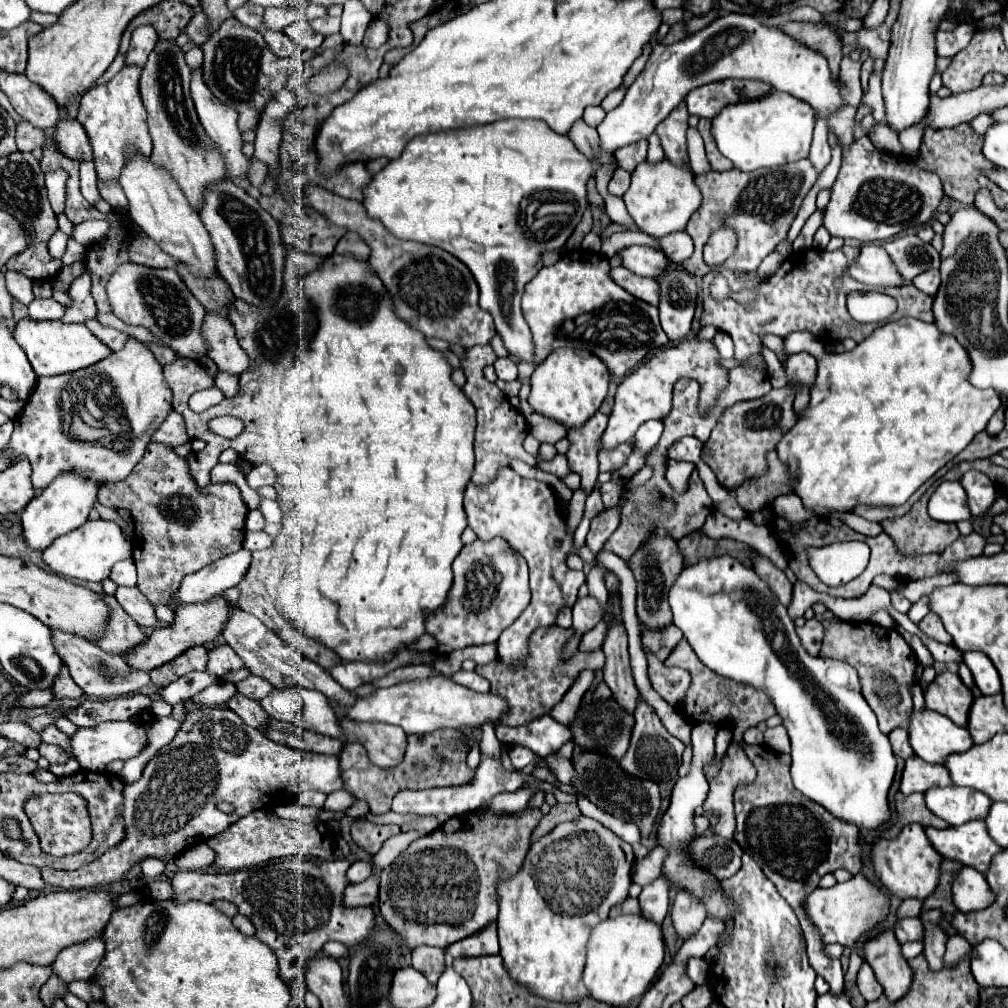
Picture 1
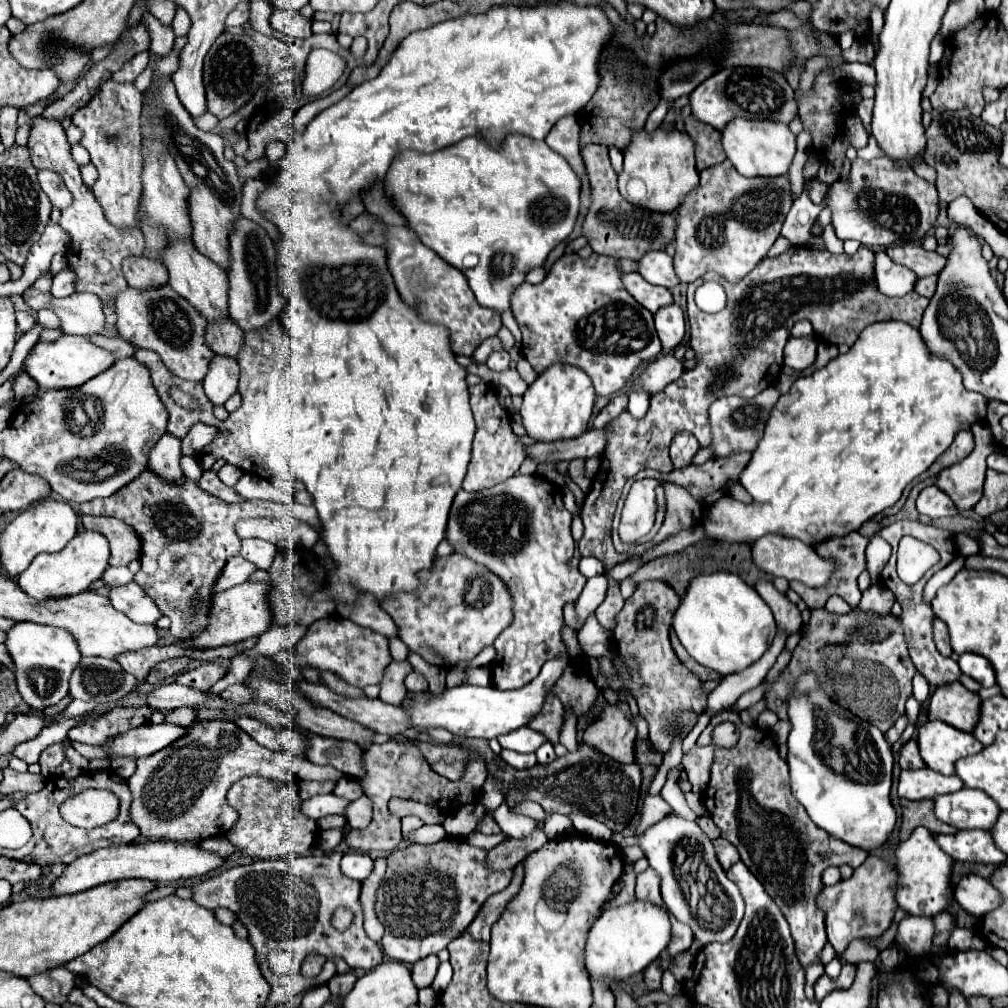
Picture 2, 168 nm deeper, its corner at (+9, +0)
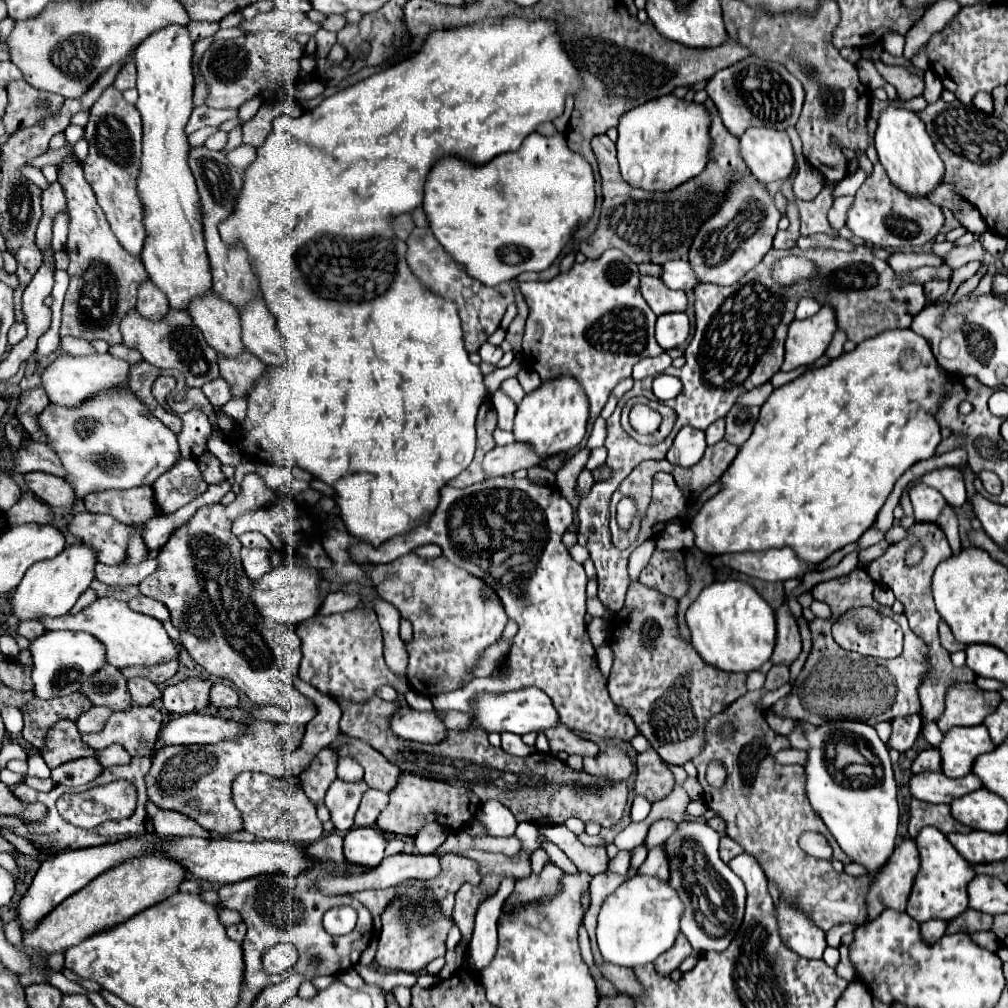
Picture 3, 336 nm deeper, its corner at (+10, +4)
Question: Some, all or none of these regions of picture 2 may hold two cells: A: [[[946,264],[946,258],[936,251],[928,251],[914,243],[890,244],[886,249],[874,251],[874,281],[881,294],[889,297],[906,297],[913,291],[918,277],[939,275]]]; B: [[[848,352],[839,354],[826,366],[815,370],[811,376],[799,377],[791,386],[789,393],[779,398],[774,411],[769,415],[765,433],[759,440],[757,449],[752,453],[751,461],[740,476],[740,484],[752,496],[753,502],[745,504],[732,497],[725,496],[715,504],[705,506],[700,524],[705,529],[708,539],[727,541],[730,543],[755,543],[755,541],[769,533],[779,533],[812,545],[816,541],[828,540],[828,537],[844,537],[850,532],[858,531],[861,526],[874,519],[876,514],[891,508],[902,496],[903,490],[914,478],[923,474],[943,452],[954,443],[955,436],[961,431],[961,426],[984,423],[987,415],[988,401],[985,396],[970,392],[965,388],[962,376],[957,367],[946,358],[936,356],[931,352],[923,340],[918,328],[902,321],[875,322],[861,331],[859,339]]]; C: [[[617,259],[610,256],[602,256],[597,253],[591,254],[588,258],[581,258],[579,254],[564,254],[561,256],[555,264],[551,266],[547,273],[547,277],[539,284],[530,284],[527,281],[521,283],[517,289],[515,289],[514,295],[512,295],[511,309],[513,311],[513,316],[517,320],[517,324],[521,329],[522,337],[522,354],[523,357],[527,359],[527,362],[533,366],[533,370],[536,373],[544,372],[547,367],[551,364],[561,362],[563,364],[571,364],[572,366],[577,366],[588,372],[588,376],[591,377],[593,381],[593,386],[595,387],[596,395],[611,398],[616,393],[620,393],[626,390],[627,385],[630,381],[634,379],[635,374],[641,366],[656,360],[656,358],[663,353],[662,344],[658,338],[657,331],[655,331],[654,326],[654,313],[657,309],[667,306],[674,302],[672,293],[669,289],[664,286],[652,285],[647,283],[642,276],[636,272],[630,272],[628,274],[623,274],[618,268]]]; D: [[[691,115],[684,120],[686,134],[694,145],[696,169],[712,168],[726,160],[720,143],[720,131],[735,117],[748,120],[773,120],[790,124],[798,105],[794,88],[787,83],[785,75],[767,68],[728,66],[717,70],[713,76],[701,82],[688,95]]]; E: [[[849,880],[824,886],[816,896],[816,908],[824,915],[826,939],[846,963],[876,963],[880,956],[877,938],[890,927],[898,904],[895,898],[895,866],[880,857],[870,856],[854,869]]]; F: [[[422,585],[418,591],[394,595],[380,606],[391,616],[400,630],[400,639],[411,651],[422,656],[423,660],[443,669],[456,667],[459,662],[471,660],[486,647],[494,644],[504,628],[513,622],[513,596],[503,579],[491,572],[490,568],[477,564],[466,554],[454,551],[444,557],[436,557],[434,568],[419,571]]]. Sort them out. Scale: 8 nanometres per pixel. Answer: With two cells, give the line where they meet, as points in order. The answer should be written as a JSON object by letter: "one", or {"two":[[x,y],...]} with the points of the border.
{"A":{"two":[[884,249],[896,263],[908,267],[917,277]]},"B":"one","C":{"two":[[622,273],[620,280],[623,287],[639,303],[653,313]]},"D":{"two":[[691,115],[706,123],[720,130]]},"E":{"two":[[877,937],[853,939],[844,949],[842,955]]},"F":"one"}

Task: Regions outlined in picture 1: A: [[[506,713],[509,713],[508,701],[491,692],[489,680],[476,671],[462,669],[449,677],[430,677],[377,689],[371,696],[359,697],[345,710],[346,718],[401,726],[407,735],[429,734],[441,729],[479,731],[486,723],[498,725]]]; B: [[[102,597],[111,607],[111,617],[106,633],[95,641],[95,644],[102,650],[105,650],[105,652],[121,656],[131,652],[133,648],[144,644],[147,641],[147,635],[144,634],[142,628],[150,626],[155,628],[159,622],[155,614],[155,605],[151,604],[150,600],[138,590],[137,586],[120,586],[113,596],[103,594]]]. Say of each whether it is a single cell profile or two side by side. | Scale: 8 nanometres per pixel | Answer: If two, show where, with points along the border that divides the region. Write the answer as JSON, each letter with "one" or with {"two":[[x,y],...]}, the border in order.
{"A":{"two":[[448,678],[478,692],[490,691]]},"B":{"two":[[113,596],[123,610],[141,628]]}}

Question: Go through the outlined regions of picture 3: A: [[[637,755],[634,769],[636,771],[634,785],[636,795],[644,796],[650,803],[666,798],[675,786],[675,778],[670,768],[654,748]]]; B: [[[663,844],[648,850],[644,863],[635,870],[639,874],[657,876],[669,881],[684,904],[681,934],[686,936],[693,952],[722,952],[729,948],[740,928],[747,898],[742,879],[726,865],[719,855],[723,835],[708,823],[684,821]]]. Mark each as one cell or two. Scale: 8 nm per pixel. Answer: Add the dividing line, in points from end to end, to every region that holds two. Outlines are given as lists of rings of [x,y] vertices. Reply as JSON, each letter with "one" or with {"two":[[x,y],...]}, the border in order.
{"A":"one","B":{"two":[[663,844],[662,846],[666,852],[669,864],[669,880]]}}

